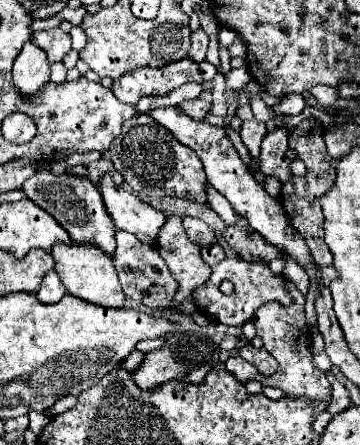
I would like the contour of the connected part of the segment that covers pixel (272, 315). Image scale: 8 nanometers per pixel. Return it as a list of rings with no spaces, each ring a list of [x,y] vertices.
[[[288,284],[288,292],[292,294],[292,304],[290,306],[282,306],[278,302],[268,302],[264,306],[260,306],[260,310],[256,310],[252,322],[256,326],[256,334],[262,338],[264,348],[278,360],[278,370],[272,376],[262,376],[254,364],[248,364],[246,360],[226,360],[226,368],[228,372],[232,372],[240,382],[248,382],[252,378],[256,378],[262,386],[274,386],[280,388],[286,396],[298,396],[298,398],[306,398],[310,402],[330,402],[332,400],[332,386],[326,380],[324,372],[318,370],[312,364],[312,352],[308,348],[308,324],[306,324],[306,316],[304,316],[304,296],[296,290],[294,284]]]

